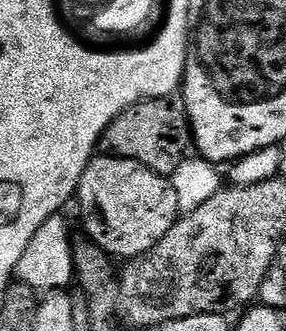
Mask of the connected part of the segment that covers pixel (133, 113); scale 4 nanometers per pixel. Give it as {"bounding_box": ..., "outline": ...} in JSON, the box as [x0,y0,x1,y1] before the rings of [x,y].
{"bounding_box":[100,98,192,177],"outline":[[[174,98],[136,102],[106,127],[100,148],[107,156],[140,162],[140,166],[148,166],[148,170],[156,174],[173,177],[177,168],[186,161],[192,148],[186,107]]]}

